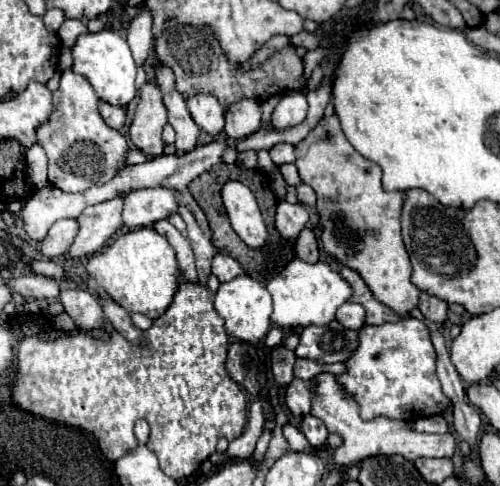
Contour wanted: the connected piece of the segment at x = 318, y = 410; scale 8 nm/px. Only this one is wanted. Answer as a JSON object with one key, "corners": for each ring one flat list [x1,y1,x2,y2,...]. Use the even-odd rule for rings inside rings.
{"corners":[[320,372,314,376,314,396,312,396,312,410,310,414,320,418,326,428,332,434,338,434,342,438,342,444,334,450,334,462,342,468,360,464,362,460,370,456,392,456,400,454,408,460,416,460,422,456,428,458,450,458,454,456,456,440,454,436,448,434,426,434,426,432,414,432,410,428,410,422,406,420,390,420,384,416,376,416,372,420,362,420,358,414,358,402,344,392,344,386,340,386,336,374,330,372]]}

